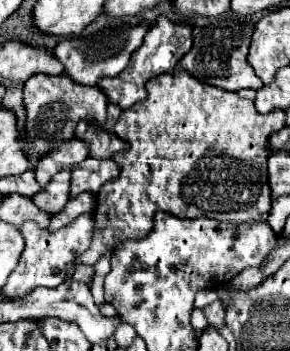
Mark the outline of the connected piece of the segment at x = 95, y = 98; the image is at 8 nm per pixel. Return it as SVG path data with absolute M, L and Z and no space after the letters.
M35 75L23 85L23 105L25 105L25 133L17 137L21 149L25 151L27 159L41 159L51 151L61 149L67 141L73 139L75 125L79 121L93 121L95 127L103 127L107 117L107 99L101 89L85 87L71 81L67 75L57 77L43 77Z

